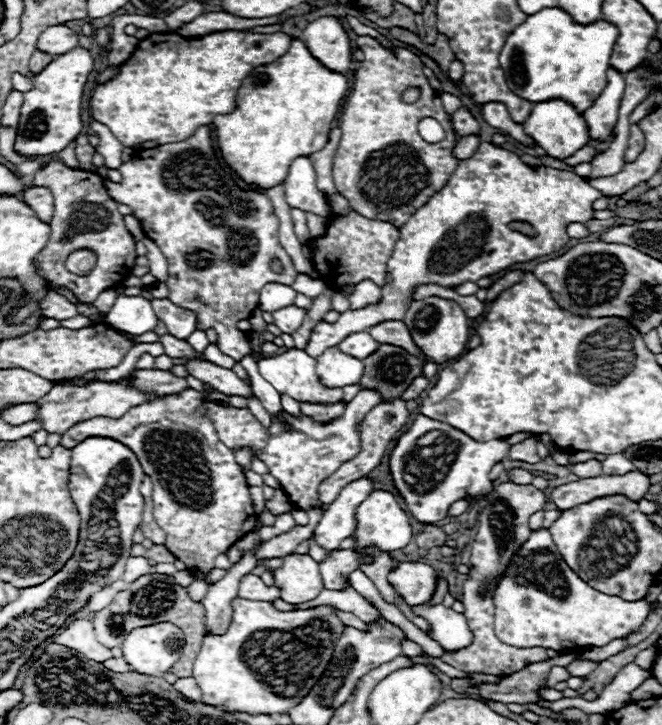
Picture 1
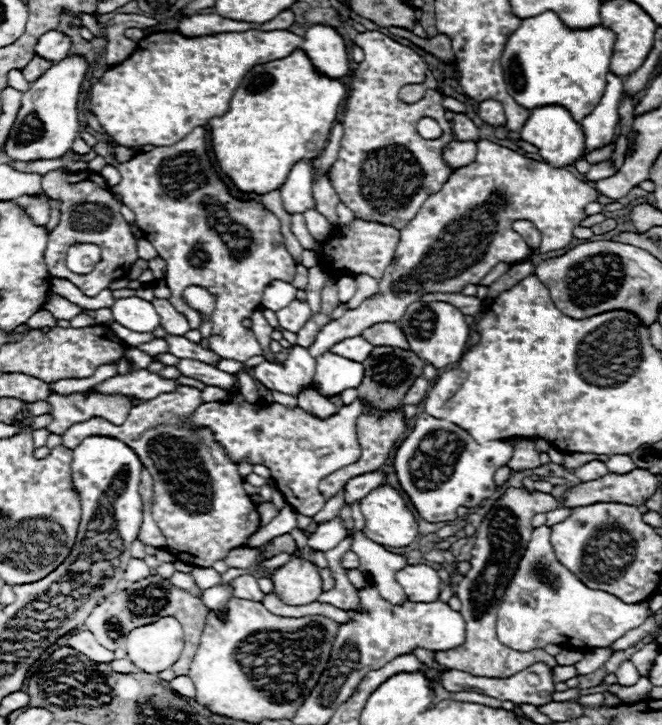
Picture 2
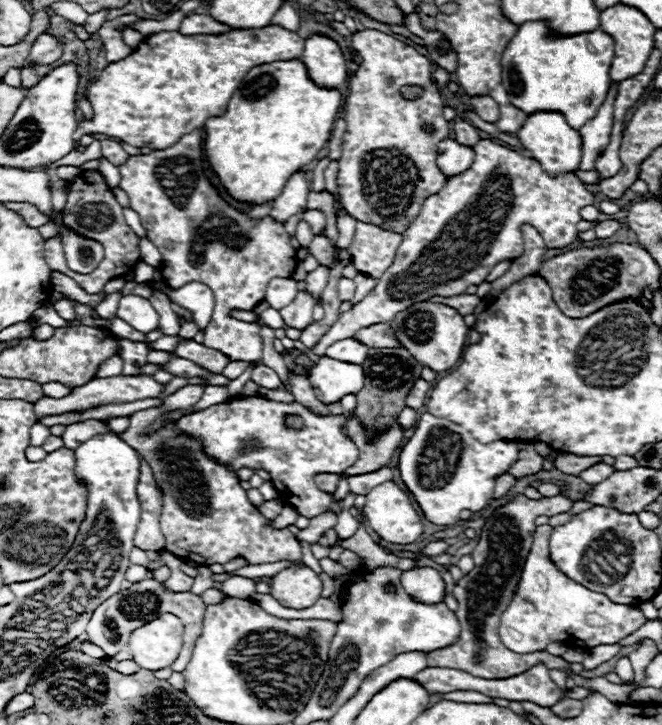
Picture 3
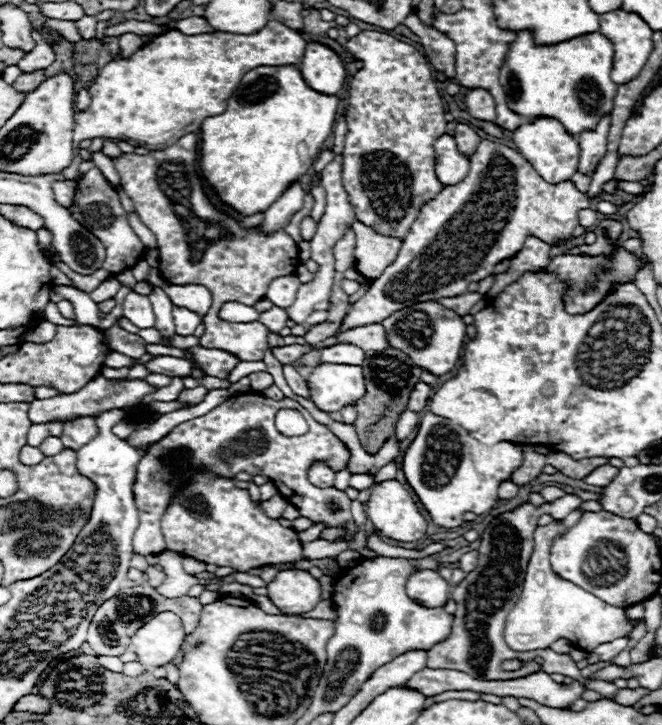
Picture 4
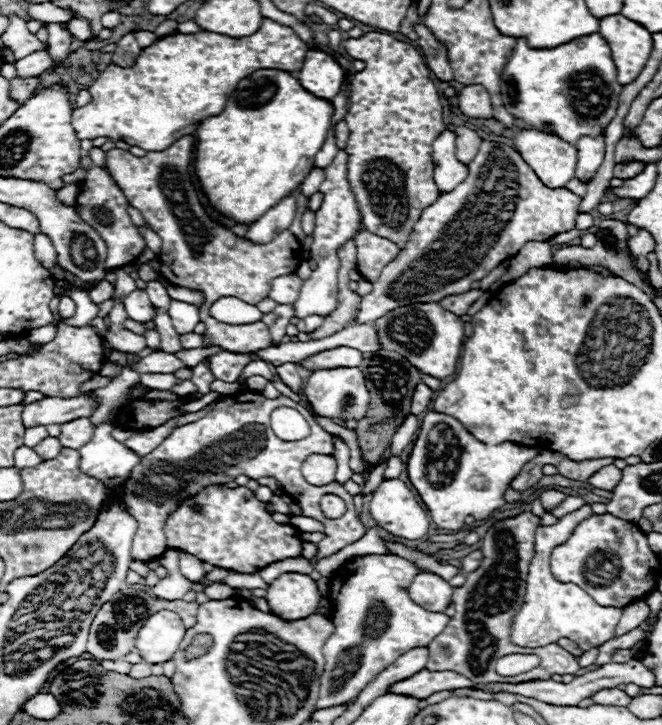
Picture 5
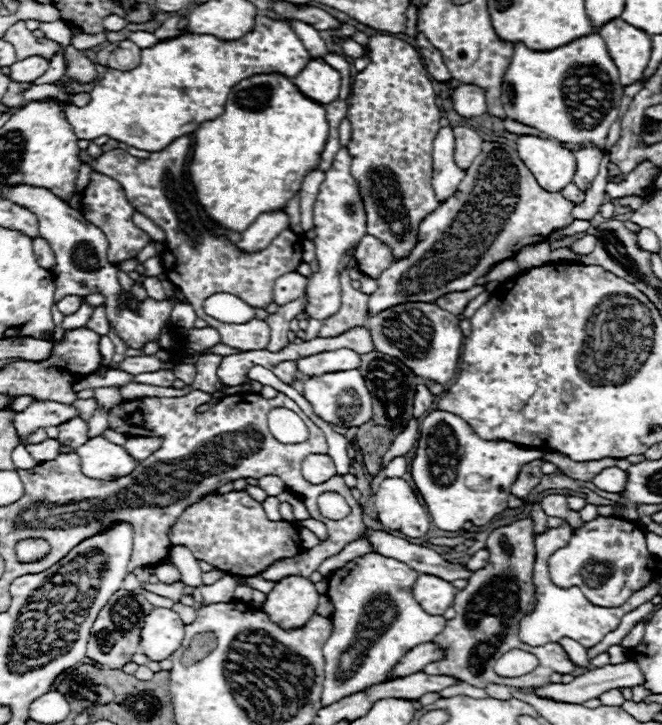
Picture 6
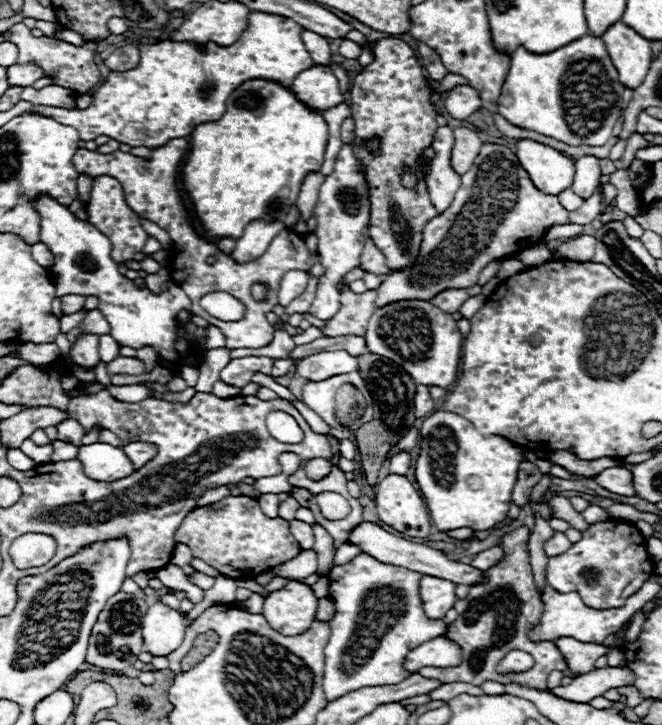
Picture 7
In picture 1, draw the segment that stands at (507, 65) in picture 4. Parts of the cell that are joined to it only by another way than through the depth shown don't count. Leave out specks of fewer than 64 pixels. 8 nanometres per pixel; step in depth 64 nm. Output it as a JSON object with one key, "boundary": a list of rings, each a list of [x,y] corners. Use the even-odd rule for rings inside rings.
{"boundary":[[[558,6],[544,8],[530,14],[516,30],[512,30],[500,52],[500,64],[514,94],[530,102],[562,98],[582,112],[594,104],[608,82],[606,70],[610,68],[608,60],[616,38],[618,28],[606,20],[578,24]]]}

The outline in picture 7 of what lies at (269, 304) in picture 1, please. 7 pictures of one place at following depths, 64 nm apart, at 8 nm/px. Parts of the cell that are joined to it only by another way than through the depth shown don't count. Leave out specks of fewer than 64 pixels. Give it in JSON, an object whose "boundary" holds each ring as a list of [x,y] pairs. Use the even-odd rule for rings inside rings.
{"boundary":[[[290,272],[280,280],[280,290],[278,290],[278,304],[288,306],[294,298],[298,298],[306,286],[308,286],[310,274],[304,272]]]}

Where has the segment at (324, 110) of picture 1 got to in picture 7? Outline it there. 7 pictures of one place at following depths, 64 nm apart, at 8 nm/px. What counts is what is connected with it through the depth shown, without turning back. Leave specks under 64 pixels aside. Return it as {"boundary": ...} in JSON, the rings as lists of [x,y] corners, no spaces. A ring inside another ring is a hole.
{"boundary":[[[248,80],[226,100],[226,112],[216,122],[204,122],[190,134],[190,156],[184,166],[184,186],[194,202],[196,214],[210,236],[240,238],[244,228],[258,218],[284,218],[296,202],[300,186],[310,172],[322,166],[328,140],[324,116],[296,98],[296,94],[274,80]]]}

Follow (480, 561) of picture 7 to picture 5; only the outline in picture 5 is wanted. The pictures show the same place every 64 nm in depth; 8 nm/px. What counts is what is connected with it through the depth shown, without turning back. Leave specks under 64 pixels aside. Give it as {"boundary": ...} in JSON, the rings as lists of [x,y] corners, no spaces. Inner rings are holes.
{"boundary":[[[474,550],[474,552],[470,552],[468,556],[464,556],[462,558],[462,572],[464,574],[468,574],[468,572],[474,572],[478,566],[480,566],[480,560],[482,560],[482,552],[480,550]]]}

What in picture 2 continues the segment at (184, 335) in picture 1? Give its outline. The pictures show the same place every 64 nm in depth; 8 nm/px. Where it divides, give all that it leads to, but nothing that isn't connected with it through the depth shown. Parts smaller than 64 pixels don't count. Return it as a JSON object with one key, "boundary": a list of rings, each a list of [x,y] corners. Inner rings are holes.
{"boundary":[[[154,298],[152,300],[158,316],[160,316],[160,326],[170,335],[184,336],[190,330],[188,318],[184,314],[178,314],[178,310],[162,298]]]}

